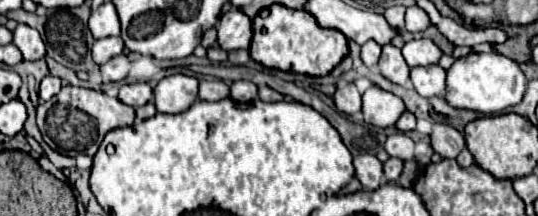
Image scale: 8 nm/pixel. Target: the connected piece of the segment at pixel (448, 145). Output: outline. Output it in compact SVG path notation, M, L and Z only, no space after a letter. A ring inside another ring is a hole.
M435 123L433 133L431 133L431 147L441 157L455 159L461 153L461 149L465 147L465 139L463 139L463 133L459 133L451 125Z

